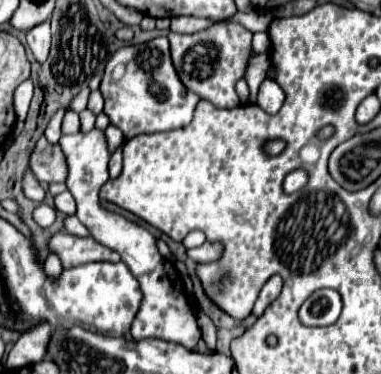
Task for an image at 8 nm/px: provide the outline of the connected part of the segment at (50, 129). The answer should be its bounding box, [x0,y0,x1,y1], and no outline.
[45,109,65,143]

